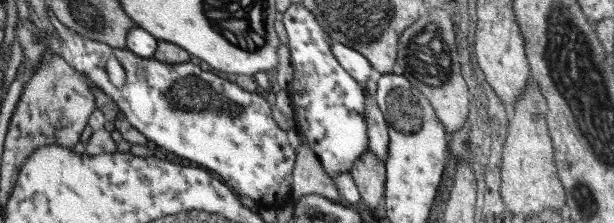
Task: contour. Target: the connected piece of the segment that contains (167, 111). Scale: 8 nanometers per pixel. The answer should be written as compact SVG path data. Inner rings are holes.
M54 21L53 27L70 53L70 60L66 61L69 66L80 75L85 75L89 84L94 84L105 93L124 115L126 122L147 140L208 171L212 178L226 184L236 196L248 196L262 205L282 205L282 201L291 194L294 150L288 145L286 131L280 130L272 120L272 106L255 91L249 92L234 82L222 81L222 77L217 73L206 73L204 67L200 67L200 71L189 61L166 63L154 58L140 58L130 51L112 49L104 43L82 38L73 33L71 26L64 27L57 21ZM110 55L114 56L124 71L124 83L120 87L112 85L104 68Z

